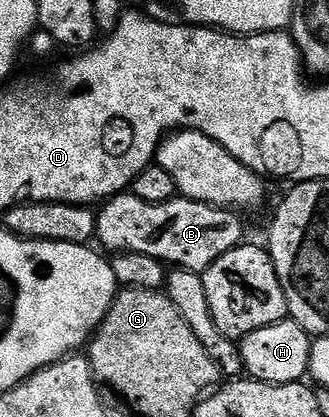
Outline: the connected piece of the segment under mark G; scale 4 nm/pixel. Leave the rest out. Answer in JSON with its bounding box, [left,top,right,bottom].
[88,287,220,398]

